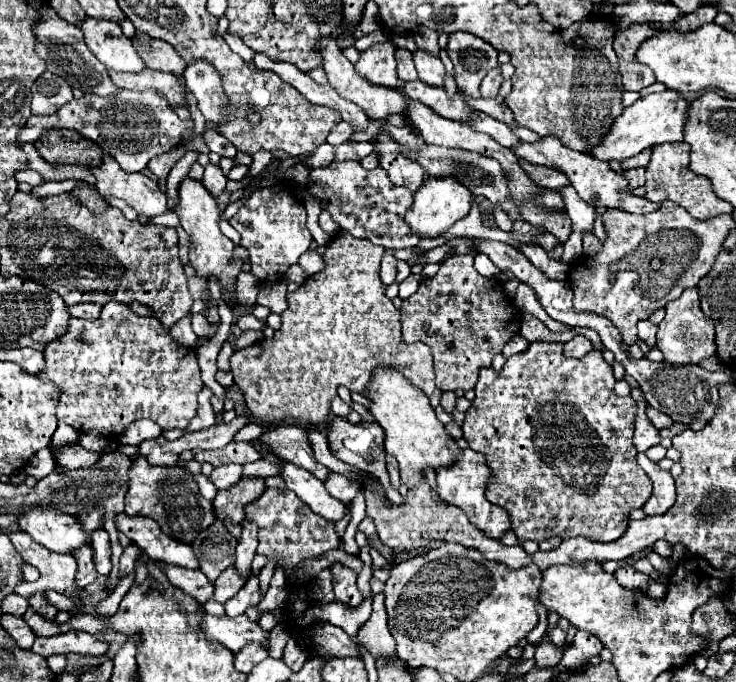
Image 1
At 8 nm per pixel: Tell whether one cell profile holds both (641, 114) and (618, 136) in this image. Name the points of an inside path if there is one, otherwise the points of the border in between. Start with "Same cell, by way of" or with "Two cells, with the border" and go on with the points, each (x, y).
Same cell, by way of (627, 130)

